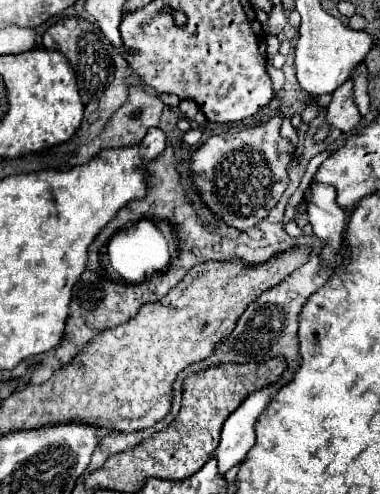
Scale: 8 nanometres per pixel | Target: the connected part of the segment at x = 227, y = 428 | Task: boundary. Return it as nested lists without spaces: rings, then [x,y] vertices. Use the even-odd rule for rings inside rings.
[[[274,384],[274,386],[268,386],[264,390],[254,392],[252,396],[248,396],[238,406],[236,412],[232,412],[228,416],[228,420],[224,422],[224,428],[222,428],[222,444],[214,450],[214,456],[218,460],[220,476],[224,476],[232,466],[236,466],[238,462],[244,460],[244,456],[248,454],[248,450],[256,442],[254,422],[264,412],[272,394],[280,386],[282,384]]]

